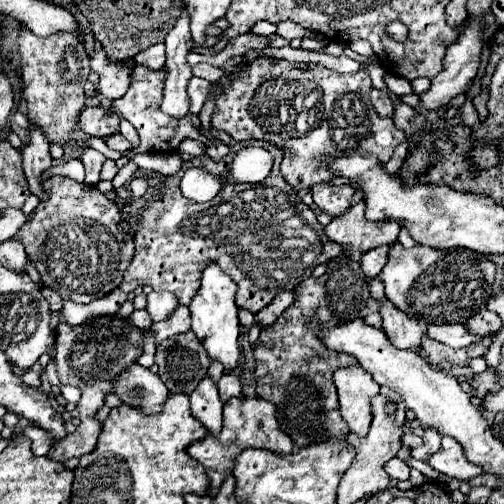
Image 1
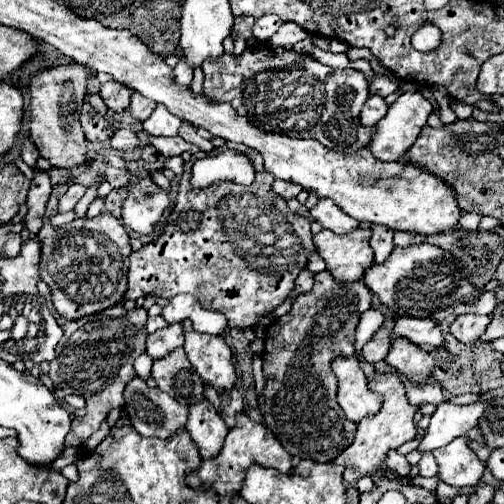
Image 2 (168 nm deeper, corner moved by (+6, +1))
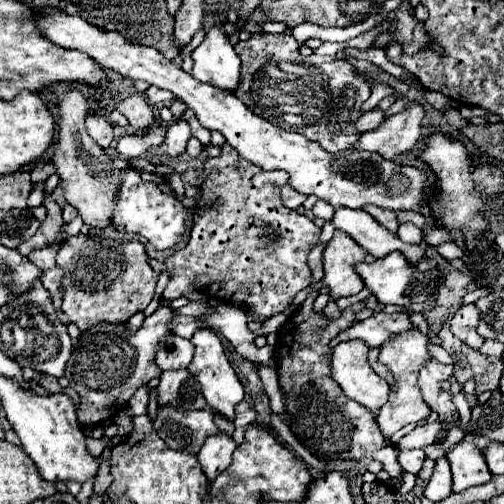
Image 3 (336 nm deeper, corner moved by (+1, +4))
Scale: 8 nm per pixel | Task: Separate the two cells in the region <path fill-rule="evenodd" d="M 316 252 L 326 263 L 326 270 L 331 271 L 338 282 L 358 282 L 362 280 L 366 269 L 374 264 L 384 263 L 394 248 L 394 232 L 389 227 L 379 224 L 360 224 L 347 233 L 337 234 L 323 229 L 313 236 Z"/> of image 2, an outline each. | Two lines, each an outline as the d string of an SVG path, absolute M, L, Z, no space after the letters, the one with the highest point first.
M360 224L356 229L347 233L337 234L323 229L313 236L316 252L326 263L326 270L331 271L334 280L338 282L358 282L362 280L366 269L374 265L374 251L369 240L371 240L372 229L366 224Z
M368 224L372 229L369 243L374 251L374 264L384 263L394 248L394 232L389 227L379 224Z

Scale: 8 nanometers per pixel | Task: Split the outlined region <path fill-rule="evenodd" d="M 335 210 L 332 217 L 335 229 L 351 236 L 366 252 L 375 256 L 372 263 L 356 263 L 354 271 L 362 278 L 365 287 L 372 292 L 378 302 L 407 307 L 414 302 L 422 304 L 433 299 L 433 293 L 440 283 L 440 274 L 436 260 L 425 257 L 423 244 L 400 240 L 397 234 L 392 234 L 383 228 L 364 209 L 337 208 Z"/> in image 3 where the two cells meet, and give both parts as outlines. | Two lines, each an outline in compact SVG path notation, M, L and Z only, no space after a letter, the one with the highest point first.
M337 208L332 222L335 229L342 230L362 246L375 259L385 257L391 252L400 251L410 263L417 264L425 257L424 245L407 243L400 240L397 234L392 234L374 220L364 209Z
M395 251L380 259L374 259L372 263L362 262L354 265L354 271L362 278L364 285L378 302L382 304L395 304L407 307L409 304L426 303L433 299L433 293L440 283L440 274L436 266L436 260L423 257L417 264L410 263L402 252Z

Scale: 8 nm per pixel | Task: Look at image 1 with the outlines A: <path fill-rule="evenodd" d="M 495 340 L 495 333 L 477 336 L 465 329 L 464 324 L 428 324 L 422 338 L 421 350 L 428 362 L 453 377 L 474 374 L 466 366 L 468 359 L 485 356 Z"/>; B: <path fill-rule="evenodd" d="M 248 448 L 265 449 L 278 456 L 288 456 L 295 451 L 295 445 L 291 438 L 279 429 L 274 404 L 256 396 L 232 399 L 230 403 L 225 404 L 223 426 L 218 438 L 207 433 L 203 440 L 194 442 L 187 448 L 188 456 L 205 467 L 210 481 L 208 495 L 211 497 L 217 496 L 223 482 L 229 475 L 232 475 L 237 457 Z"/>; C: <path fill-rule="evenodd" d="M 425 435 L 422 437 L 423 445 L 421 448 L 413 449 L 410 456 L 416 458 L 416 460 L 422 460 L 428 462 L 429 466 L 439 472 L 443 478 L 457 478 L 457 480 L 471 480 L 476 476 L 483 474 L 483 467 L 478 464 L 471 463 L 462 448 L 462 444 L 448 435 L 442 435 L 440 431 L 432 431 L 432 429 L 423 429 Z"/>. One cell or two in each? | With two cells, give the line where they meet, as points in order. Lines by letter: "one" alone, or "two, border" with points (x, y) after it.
A: two, border (426, 333), (429, 338), (454, 348), (462, 348), (480, 339)
B: one
C: two, border (442, 435), (440, 447), (428, 461)

